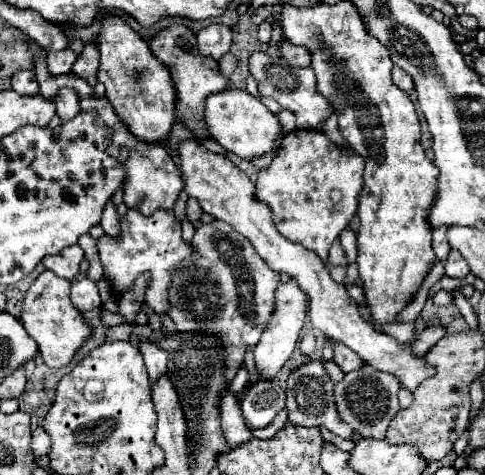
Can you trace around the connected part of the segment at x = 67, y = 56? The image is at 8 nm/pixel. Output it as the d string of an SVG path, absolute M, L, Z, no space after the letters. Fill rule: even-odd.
M67 49L67 51L51 51L47 55L47 67L51 75L61 75L61 73L69 73L73 63L77 59L77 53Z

